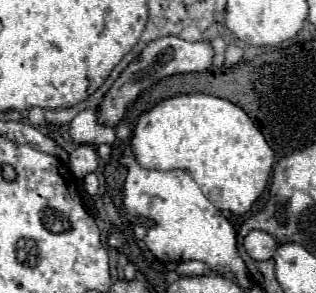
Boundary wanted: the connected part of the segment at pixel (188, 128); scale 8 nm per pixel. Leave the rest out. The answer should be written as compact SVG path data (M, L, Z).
M194 93L168 97L138 117L132 135L132 153L146 169L182 169L218 209L246 213L268 185L274 151L252 119L234 103Z

